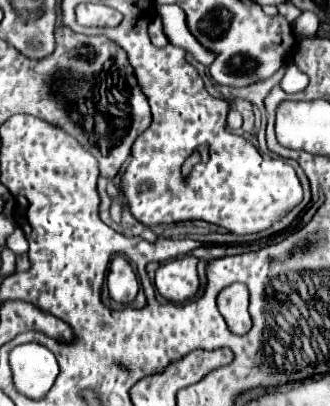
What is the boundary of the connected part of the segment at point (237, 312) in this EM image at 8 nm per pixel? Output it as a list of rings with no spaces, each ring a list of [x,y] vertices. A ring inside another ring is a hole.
[[[243,284],[227,286],[217,297],[217,306],[224,320],[229,321],[233,334],[247,334],[251,330],[251,316],[247,312],[249,292]]]

